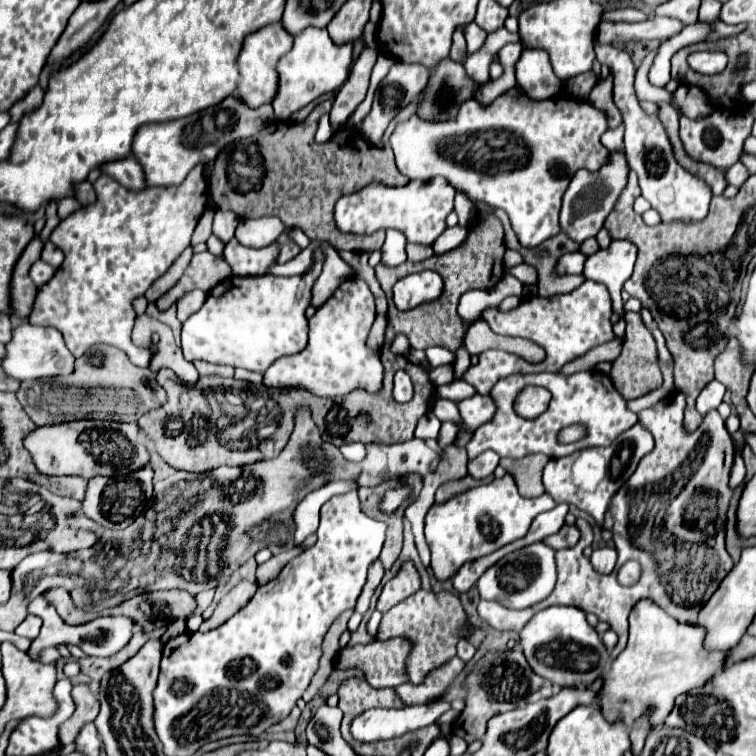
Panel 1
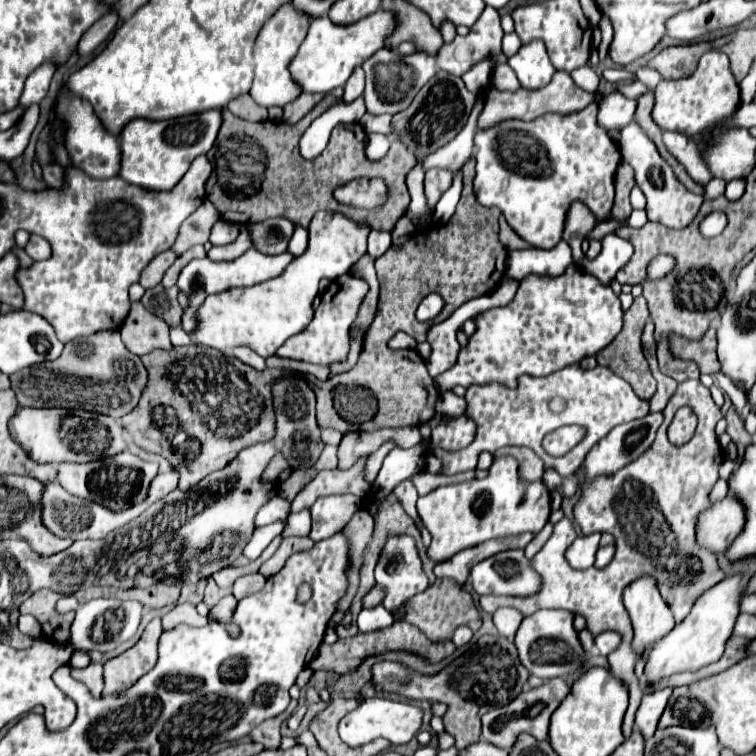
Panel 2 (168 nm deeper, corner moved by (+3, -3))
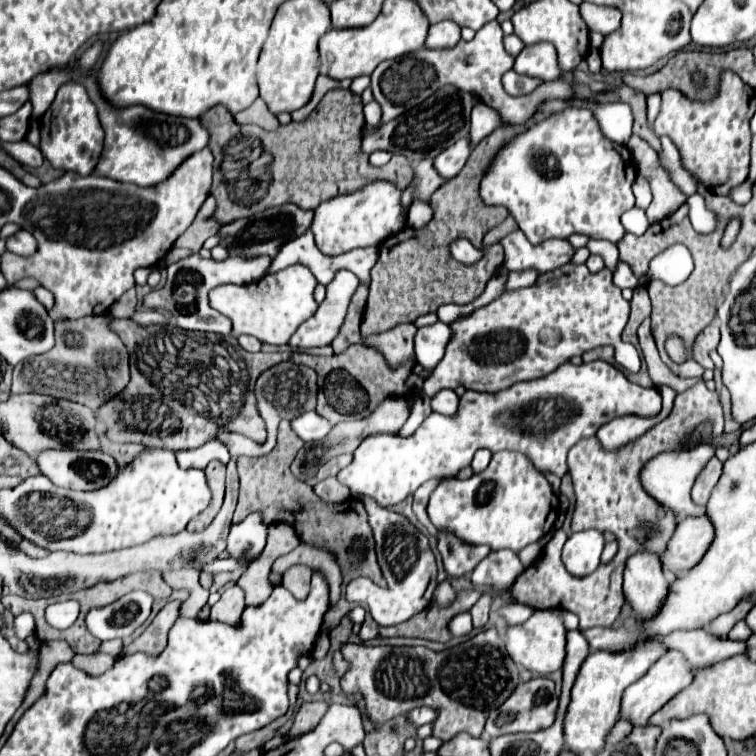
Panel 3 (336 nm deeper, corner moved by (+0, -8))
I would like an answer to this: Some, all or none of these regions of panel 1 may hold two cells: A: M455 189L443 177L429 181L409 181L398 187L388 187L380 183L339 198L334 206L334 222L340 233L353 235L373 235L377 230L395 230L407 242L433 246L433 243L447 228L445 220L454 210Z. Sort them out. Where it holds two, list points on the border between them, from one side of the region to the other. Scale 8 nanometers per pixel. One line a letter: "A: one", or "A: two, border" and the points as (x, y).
A: one

